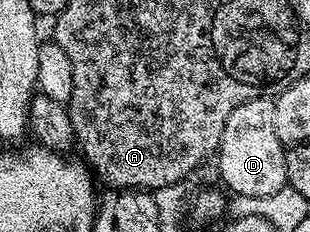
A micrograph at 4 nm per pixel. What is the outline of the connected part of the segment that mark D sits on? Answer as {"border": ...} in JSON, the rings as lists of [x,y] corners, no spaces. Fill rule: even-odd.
{"border":[[[272,99],[245,101],[227,118],[215,156],[219,174],[234,195],[269,196],[279,192],[286,180],[286,147],[275,133],[275,108]]]}

